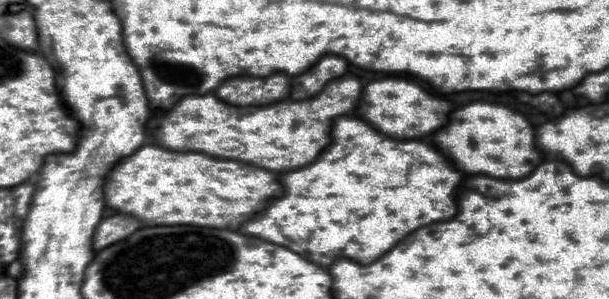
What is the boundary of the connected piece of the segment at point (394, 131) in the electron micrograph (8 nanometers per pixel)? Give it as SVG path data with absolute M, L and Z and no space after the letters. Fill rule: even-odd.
M383 77L363 87L355 115L379 133L393 139L427 139L429 135L433 135L433 131L437 131L437 127L441 127L441 123L445 123L445 115L449 115L451 109L453 107L449 101L427 93L411 79Z

